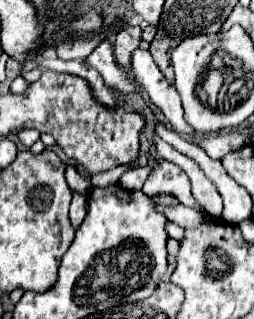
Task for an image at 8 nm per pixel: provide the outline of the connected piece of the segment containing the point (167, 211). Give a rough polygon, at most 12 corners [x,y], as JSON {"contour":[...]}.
{"contour":[[155,204],[169,220],[187,230],[198,228],[203,212],[187,206]]}

